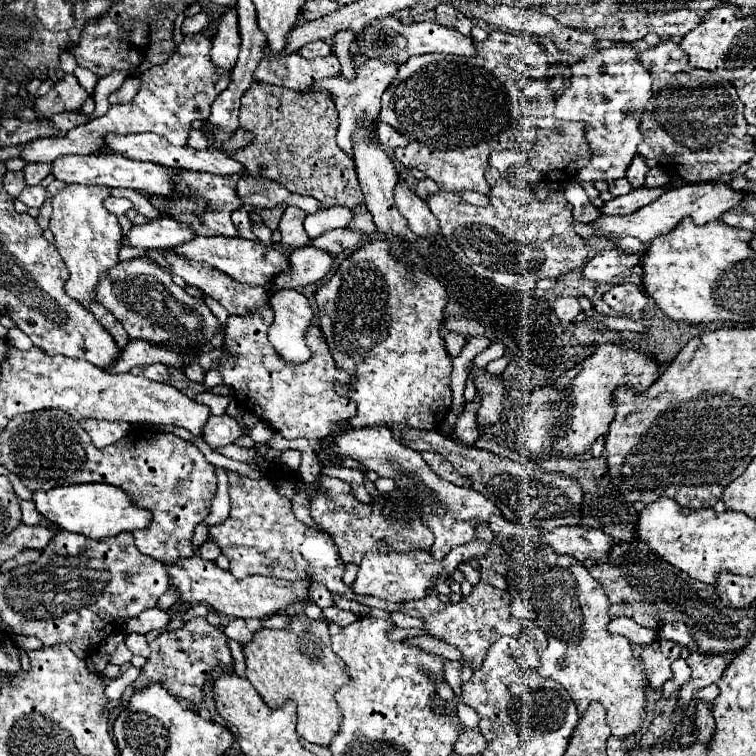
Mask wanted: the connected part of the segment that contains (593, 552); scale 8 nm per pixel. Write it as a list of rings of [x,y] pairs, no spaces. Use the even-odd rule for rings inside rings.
[[[558,527],[556,531],[542,531],[540,543],[550,545],[556,555],[570,555],[578,561],[584,561],[604,559],[604,555],[608,555],[608,547],[612,547],[614,541],[600,529]]]

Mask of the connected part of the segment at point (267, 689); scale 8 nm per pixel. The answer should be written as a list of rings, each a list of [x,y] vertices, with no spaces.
[[[304,613],[292,615],[288,629],[260,629],[244,647],[246,679],[260,693],[264,703],[272,709],[294,701],[298,707],[298,735],[306,741],[330,747],[340,731],[340,707],[334,699],[336,691],[350,683],[344,661],[330,649],[328,623],[314,621]]]

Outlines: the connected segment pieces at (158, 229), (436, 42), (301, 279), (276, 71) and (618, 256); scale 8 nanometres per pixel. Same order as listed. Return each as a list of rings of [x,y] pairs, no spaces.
[[[164,215],[152,223],[134,225],[128,235],[124,235],[124,245],[142,249],[172,249],[192,239],[196,239],[192,227]]]
[[[388,17],[384,21],[370,23],[356,39],[360,51],[366,57],[376,57],[380,61],[394,61],[394,63],[404,63],[408,57],[414,55],[424,55],[424,53],[452,53],[452,55],[476,55],[476,45],[468,35],[462,35],[460,31],[454,31],[450,27],[442,27],[438,23],[412,23],[412,25],[402,25],[398,19]]]
[[[306,245],[300,249],[294,249],[290,253],[290,267],[292,271],[288,275],[280,275],[280,283],[276,283],[278,289],[298,289],[310,283],[320,281],[328,275],[336,261],[336,255],[318,249],[314,245]]]
[[[298,53],[266,55],[258,63],[254,73],[254,77],[260,81],[306,93],[310,93],[320,79],[338,77],[338,75],[340,75],[340,63],[336,55],[304,59]]]
[[[622,249],[598,251],[582,269],[582,279],[618,285],[632,275],[632,269],[638,265],[638,261],[638,253],[626,253]]]

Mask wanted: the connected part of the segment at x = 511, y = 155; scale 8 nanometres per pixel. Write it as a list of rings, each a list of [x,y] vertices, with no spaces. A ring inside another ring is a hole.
[[[500,151],[490,155],[490,165],[498,169],[500,173],[506,173],[508,167],[512,165],[524,165],[524,155],[522,151]]]

